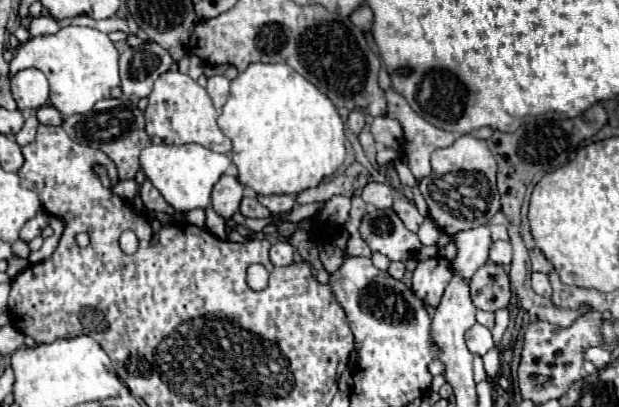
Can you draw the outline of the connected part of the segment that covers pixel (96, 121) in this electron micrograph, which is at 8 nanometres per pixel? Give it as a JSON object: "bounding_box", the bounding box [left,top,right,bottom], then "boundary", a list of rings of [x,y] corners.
{"bounding_box":[63,97,149,181],"boundary":[[[127,97],[103,99],[103,101],[95,103],[95,107],[89,113],[67,117],[63,121],[63,129],[67,131],[67,135],[73,141],[91,145],[95,149],[101,149],[105,155],[109,155],[113,159],[113,163],[117,165],[121,181],[135,177],[135,173],[139,169],[139,151],[143,151],[149,145],[143,113]]]}

